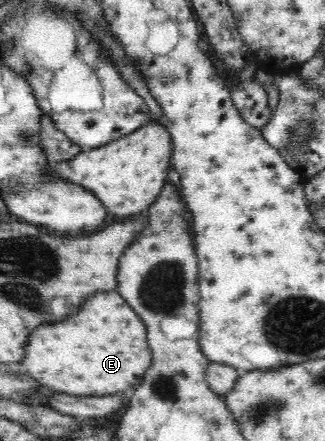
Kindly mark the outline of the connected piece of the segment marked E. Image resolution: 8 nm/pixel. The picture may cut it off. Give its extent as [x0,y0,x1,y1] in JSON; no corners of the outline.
[21,291,151,395]

